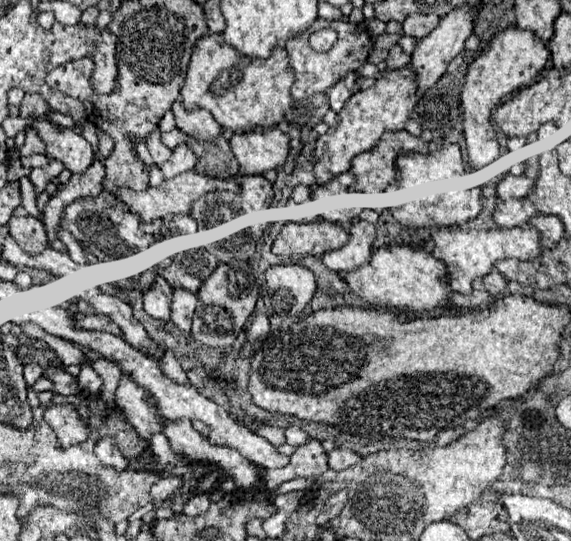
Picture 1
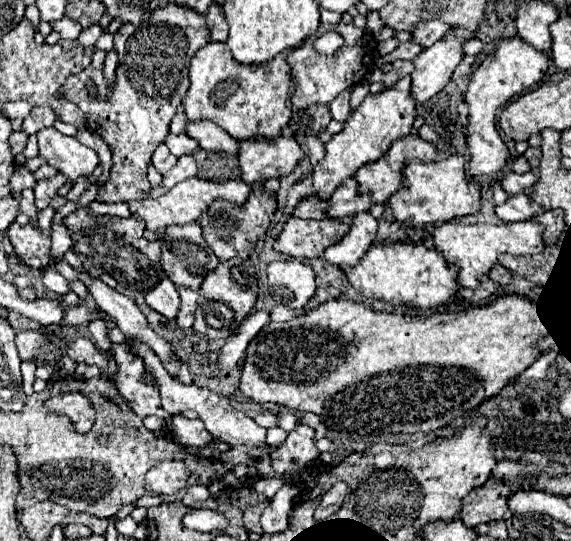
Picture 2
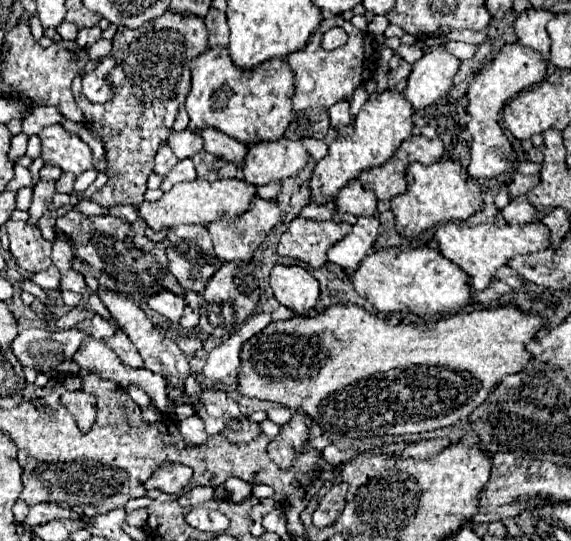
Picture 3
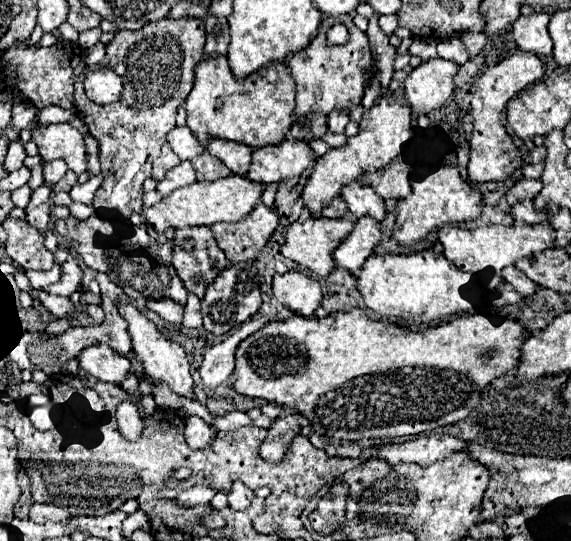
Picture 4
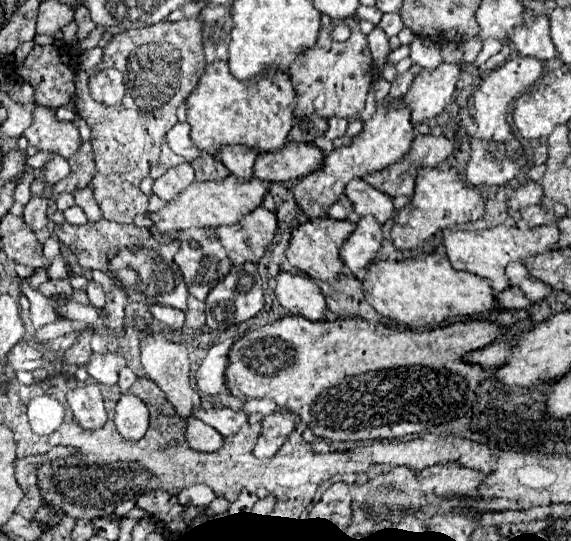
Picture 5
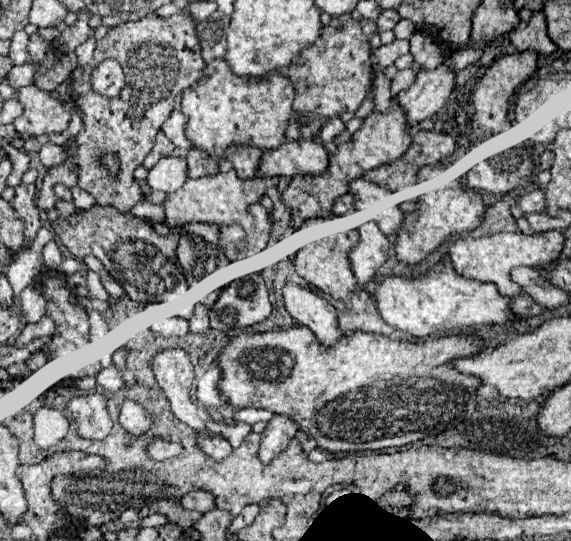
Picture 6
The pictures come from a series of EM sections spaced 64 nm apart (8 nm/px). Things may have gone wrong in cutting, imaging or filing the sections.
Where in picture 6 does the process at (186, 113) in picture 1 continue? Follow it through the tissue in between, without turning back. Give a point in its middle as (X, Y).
(245, 159)

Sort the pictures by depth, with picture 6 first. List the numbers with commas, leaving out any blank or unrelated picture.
6, 5, 4, 3, 2, 1

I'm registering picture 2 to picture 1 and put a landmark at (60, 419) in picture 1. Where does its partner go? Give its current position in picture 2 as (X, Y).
(57, 410)

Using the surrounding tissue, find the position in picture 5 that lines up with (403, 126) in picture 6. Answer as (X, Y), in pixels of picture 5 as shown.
(405, 130)

